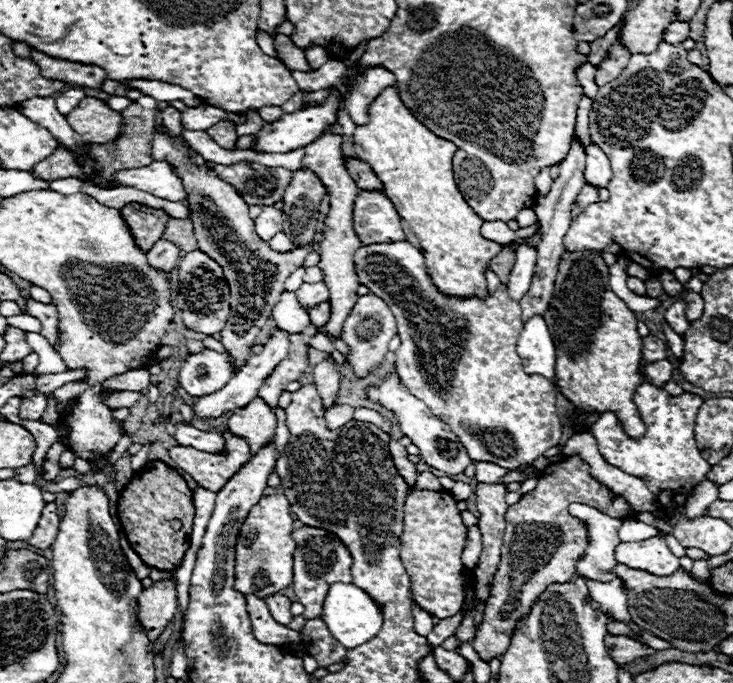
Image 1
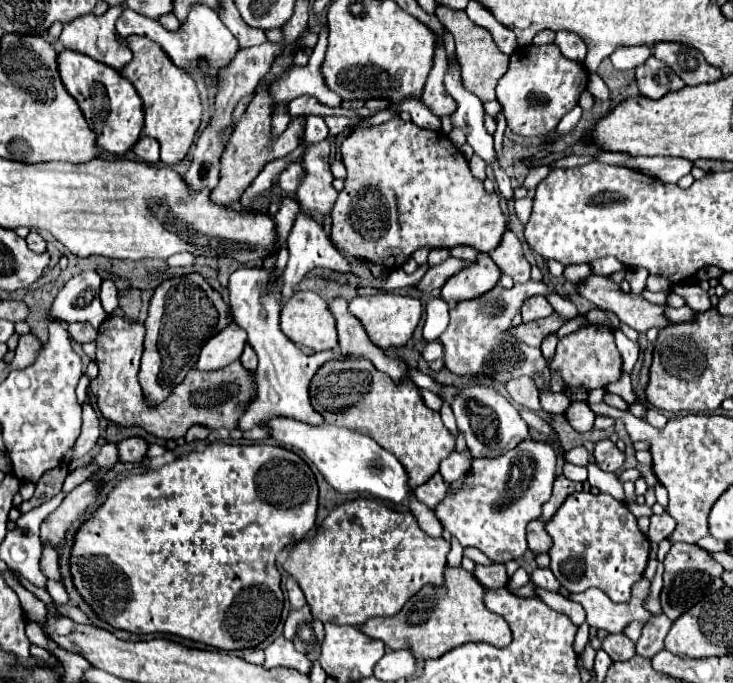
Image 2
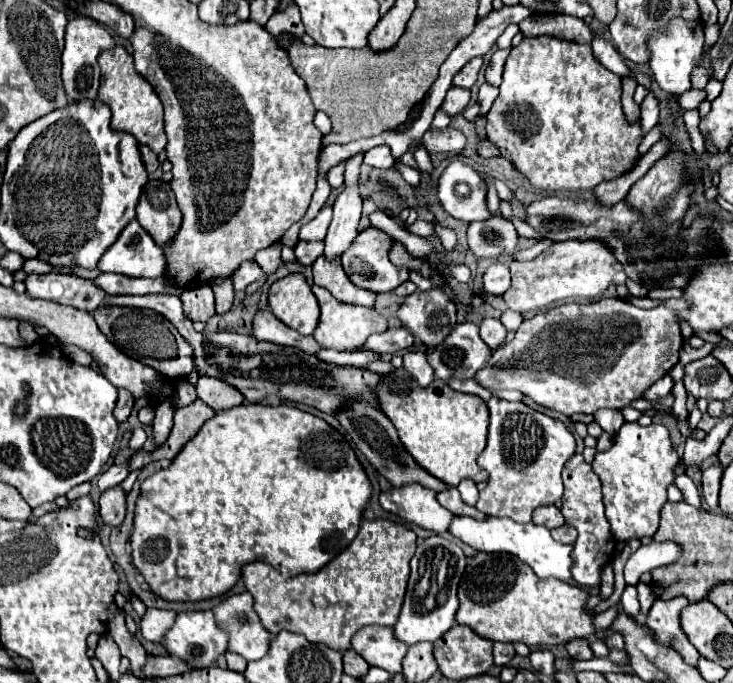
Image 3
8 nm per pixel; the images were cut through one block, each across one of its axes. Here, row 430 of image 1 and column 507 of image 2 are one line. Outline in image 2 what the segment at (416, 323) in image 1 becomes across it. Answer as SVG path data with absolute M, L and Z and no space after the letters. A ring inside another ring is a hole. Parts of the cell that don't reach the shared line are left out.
M532 438L520 442L512 452L498 458L472 460L470 474L462 488L450 490L434 508L442 528L448 530L466 548L478 548L494 562L510 562L522 558L526 546L526 524L540 518L542 504L550 500L552 482L556 478L556 454L550 444Z

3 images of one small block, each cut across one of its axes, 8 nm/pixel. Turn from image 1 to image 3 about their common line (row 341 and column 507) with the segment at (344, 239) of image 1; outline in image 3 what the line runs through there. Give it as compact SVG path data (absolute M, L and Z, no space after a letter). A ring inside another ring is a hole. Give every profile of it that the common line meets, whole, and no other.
M484 318L484 320L480 322L480 338L482 338L482 340L488 344L488 348L492 348L492 350L496 350L496 348L504 342L506 334L508 334L508 330L506 330L504 324L502 324L500 320L496 320L496 318Z

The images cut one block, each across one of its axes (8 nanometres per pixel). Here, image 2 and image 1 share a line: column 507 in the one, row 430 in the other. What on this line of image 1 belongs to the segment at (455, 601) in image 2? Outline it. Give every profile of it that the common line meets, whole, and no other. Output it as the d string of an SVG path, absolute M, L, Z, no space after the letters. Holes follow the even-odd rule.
M568 252L556 276L554 298L550 308L542 316L552 330L554 346L556 346L556 380L560 392L586 414L598 412L614 412L622 430L630 438L640 438L646 428L634 404L634 392L644 382L642 374L642 338L636 330L634 312L614 294L608 286L608 264L602 260L602 254L590 252Z

